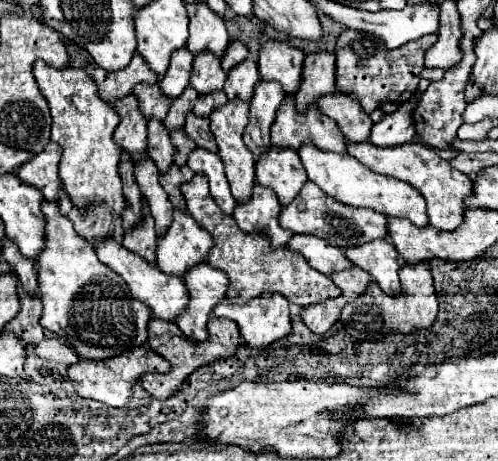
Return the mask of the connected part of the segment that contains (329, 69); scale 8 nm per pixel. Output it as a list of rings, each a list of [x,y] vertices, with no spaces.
[[[328,52],[306,56],[306,68],[302,78],[302,88],[294,96],[296,110],[306,114],[310,104],[316,104],[322,96],[332,96],[336,92],[336,56]]]

